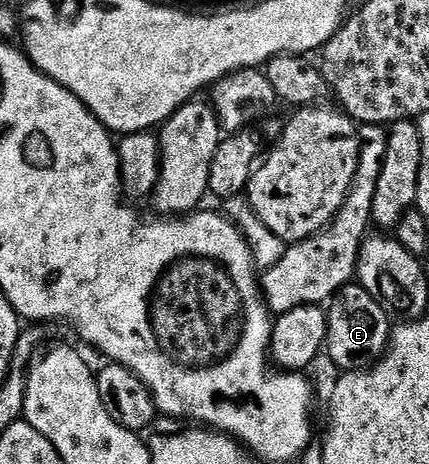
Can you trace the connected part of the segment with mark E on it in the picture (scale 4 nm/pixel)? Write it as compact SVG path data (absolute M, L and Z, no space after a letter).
M359 285L343 287L337 295L332 296L326 307L328 316L328 338L326 340L326 355L332 358L341 372L358 371L377 362L388 347L390 334L390 317Z

